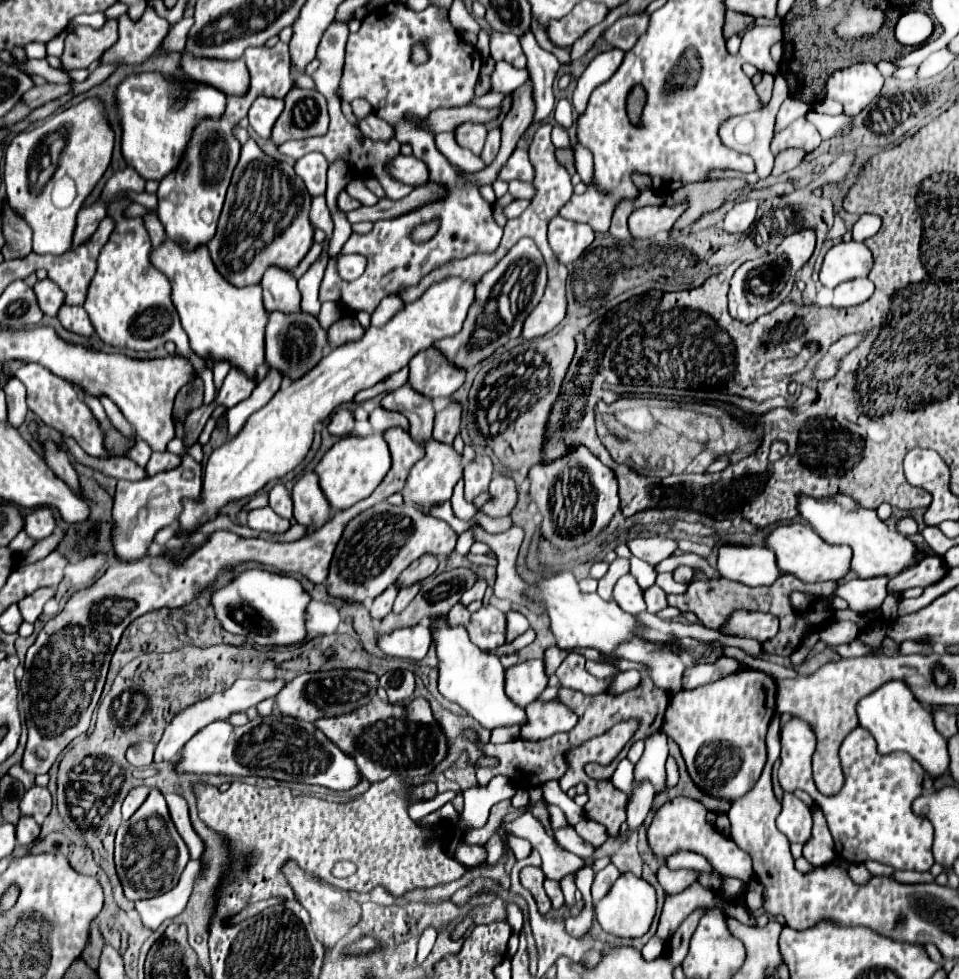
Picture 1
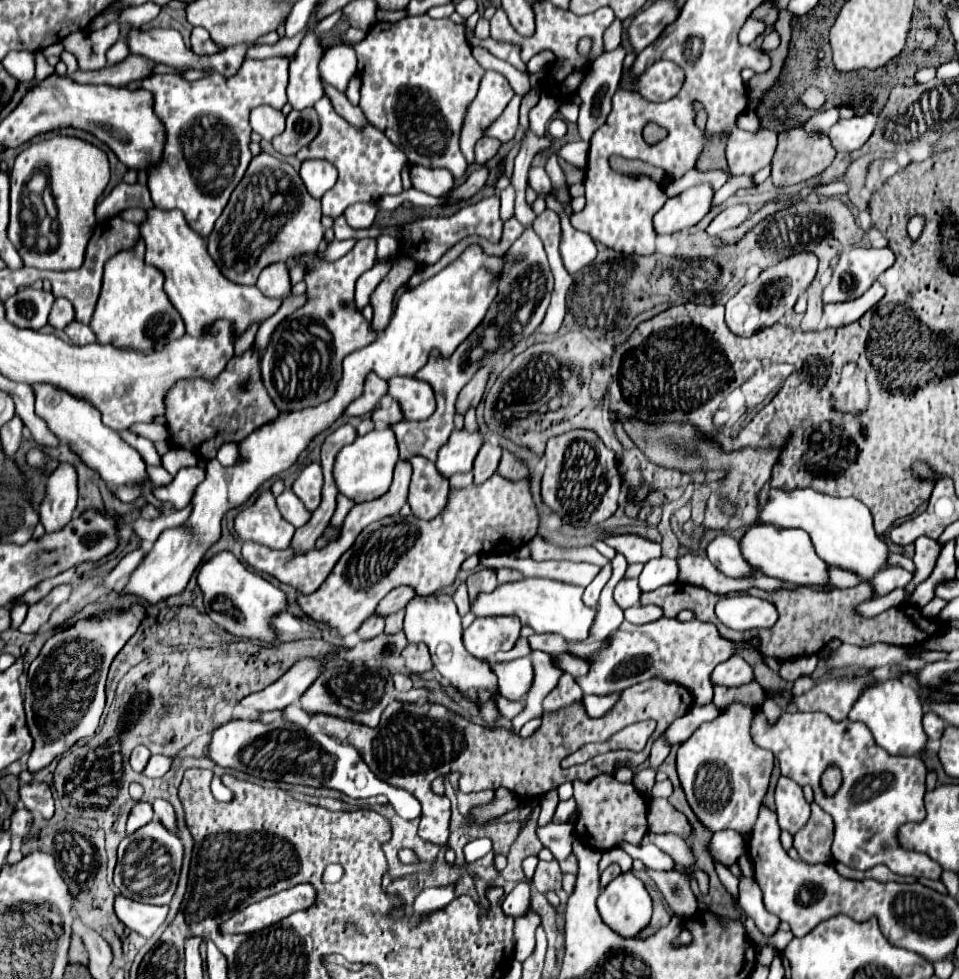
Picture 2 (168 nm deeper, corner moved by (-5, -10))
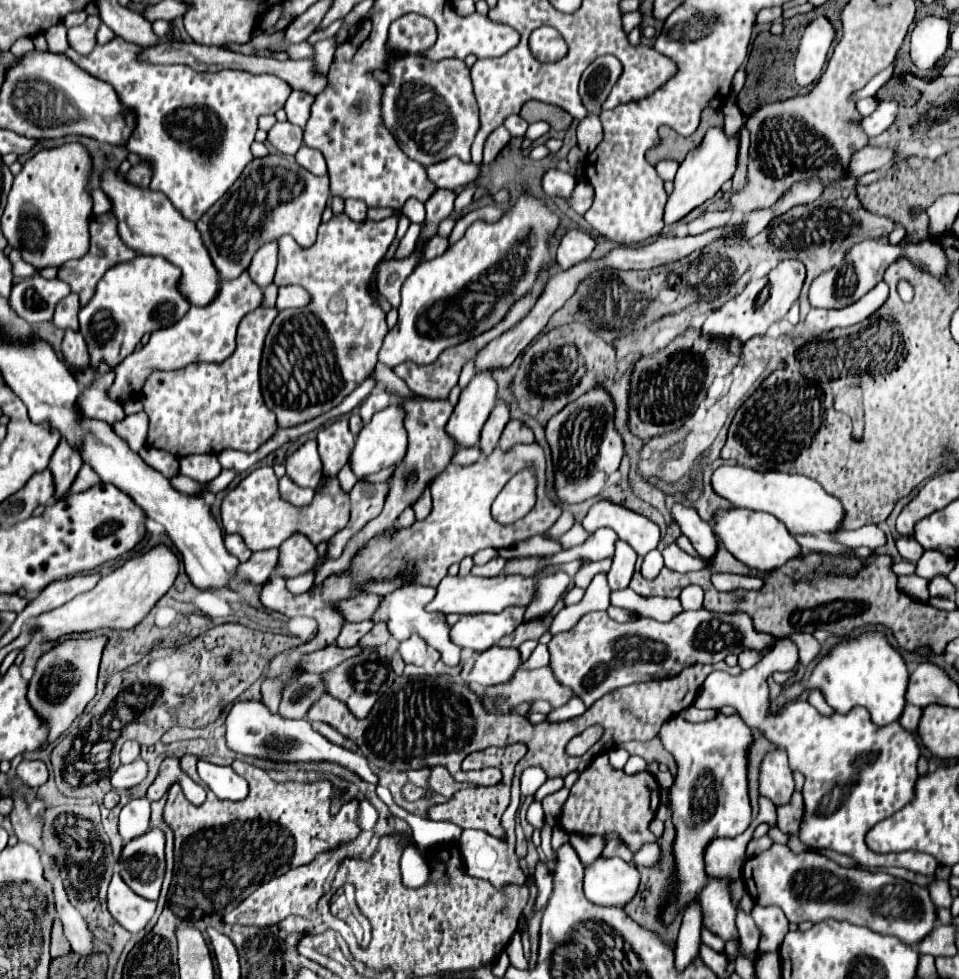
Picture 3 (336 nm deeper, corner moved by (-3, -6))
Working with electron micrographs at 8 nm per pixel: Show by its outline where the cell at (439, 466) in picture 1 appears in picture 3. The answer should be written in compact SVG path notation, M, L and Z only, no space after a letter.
M489 371L477 373L473 381L461 391L459 403L445 427L447 435L455 443L455 449L475 447L479 443L481 427L495 407L495 393L497 385Z

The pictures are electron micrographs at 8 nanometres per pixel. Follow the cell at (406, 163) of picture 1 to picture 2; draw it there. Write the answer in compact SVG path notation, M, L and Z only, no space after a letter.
M415 165L411 169L411 183L415 189L429 195L445 195L455 187L455 177L449 169L429 169Z

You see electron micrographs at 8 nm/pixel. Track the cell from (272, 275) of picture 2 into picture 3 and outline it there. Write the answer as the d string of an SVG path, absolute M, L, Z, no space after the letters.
M267 243L257 251L257 255L253 257L247 271L253 279L253 283L257 283L261 289L265 289L267 285L273 283L275 269L277 269L277 243Z

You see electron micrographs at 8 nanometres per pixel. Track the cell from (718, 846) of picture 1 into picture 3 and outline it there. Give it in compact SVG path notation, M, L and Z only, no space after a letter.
M755 903L751 917L757 923L757 929L761 931L759 951L777 951L783 943L783 937L789 931L787 929L789 921L785 919L783 911L779 907L769 907L769 909L757 907L757 903Z

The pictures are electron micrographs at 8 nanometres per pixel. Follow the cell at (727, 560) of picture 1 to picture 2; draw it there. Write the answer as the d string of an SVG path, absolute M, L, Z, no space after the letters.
M717 535L715 539L711 539L705 553L707 559L729 577L743 577L743 575L757 573L753 567L747 567L739 551L739 541L735 541L729 535Z

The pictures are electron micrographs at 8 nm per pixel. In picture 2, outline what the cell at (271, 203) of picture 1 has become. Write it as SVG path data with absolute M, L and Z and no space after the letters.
M267 153L253 157L247 175L231 193L221 217L207 237L207 251L221 273L241 285L255 285L267 263L317 251L323 239L321 201L311 197L299 173Z

